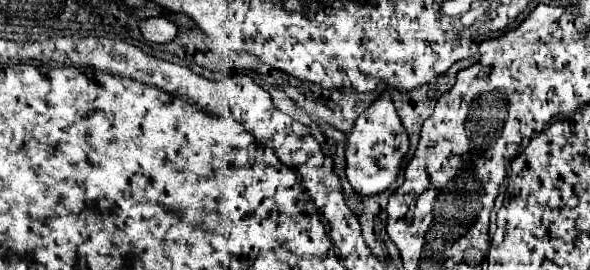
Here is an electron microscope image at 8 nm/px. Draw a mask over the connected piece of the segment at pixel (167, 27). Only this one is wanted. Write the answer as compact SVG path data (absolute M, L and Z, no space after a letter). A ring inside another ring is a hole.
M145 18L139 22L139 28L145 40L159 44L171 42L177 34L177 26L165 18Z

